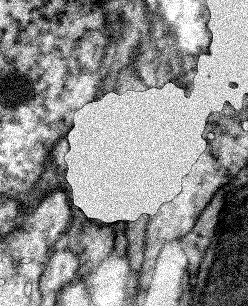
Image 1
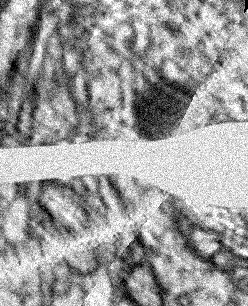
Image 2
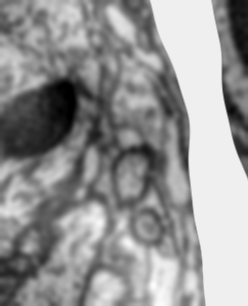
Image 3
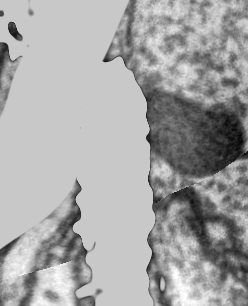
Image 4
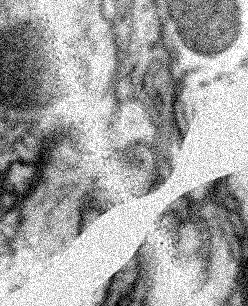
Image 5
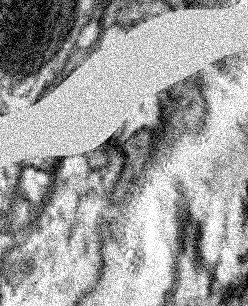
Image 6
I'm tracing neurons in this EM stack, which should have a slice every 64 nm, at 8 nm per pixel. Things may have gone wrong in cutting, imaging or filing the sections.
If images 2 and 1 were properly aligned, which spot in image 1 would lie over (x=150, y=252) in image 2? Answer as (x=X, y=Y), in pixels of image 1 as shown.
(x=59, y=231)

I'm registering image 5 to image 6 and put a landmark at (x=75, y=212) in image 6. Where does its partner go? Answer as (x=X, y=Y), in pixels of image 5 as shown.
(x=60, y=190)

